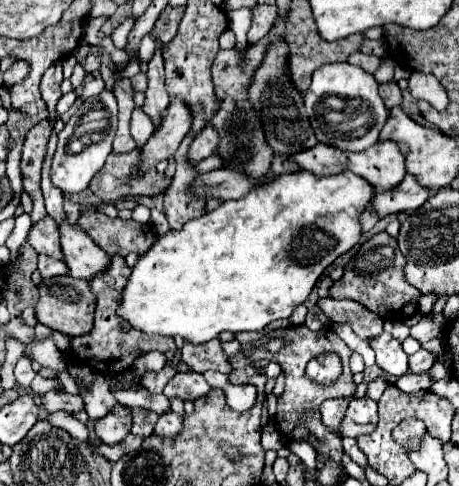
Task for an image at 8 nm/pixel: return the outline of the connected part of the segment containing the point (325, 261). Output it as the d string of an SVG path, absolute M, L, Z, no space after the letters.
M300 170L278 176L240 200L222 202L216 210L188 220L182 230L168 230L138 258L122 290L118 318L144 334L180 336L190 344L210 342L222 330L234 334L262 330L274 320L290 318L294 308L308 298L320 274L360 240L358 218L370 196L374 196L374 188L352 172L316 178Z

